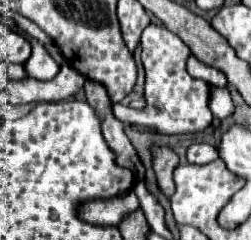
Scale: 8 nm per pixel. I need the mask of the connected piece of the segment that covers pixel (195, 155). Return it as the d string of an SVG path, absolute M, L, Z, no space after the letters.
M196 143L188 147L188 161L190 163L198 163L198 165L206 165L210 161L218 159L218 151L212 145L206 143Z

